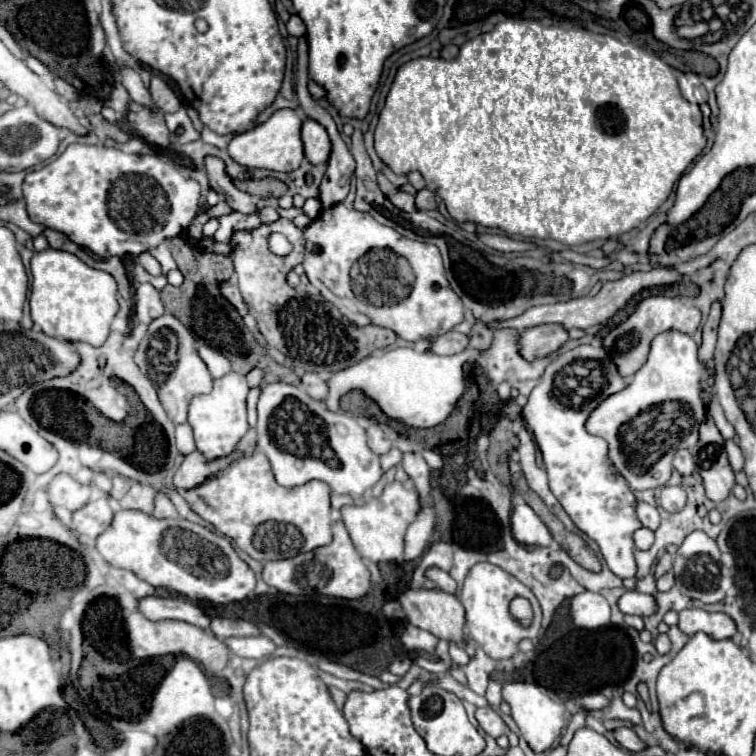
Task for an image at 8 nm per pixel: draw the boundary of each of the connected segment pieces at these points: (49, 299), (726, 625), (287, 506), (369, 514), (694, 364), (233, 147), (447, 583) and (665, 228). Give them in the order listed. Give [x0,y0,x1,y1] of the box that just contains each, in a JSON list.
[[30,248,118,346],[678,608,736,640],[182,452,332,560],[342,482,420,564],[586,332,706,490],[228,108,304,172],[426,568,456,594],[648,222,672,254]]

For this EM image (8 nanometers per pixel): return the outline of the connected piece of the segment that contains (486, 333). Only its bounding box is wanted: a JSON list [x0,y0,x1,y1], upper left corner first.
[470,322,492,352]

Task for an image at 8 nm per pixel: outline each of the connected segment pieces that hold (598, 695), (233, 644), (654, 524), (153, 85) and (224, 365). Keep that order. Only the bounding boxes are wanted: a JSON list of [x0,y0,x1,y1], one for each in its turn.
[[580,692,610,710],[224,636,276,660],[636,500,660,530],[150,74,182,112],[198,344,230,378]]

